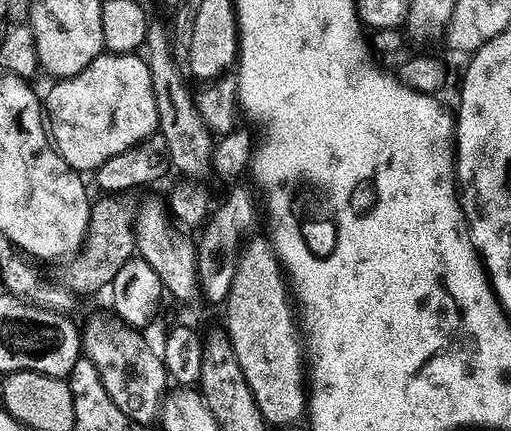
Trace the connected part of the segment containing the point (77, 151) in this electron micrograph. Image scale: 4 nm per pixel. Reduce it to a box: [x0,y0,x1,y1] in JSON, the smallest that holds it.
[42,53,159,173]

